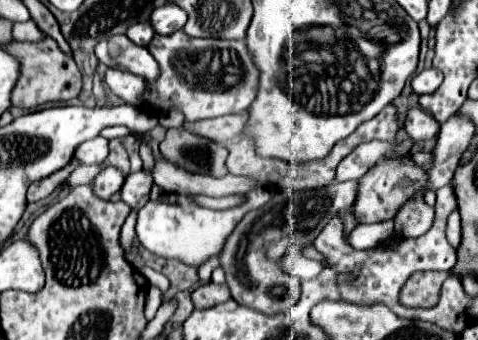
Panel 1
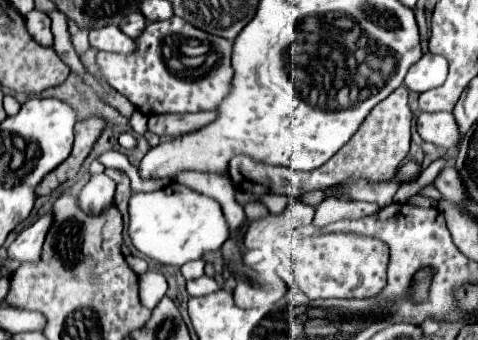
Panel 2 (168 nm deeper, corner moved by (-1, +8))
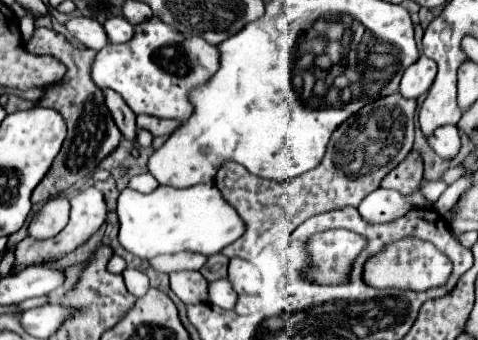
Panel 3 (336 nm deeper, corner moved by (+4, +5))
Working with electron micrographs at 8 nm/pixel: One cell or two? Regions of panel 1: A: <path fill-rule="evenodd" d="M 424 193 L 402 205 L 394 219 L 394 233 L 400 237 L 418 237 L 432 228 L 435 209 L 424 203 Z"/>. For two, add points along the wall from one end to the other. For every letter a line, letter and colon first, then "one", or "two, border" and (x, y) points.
A: one

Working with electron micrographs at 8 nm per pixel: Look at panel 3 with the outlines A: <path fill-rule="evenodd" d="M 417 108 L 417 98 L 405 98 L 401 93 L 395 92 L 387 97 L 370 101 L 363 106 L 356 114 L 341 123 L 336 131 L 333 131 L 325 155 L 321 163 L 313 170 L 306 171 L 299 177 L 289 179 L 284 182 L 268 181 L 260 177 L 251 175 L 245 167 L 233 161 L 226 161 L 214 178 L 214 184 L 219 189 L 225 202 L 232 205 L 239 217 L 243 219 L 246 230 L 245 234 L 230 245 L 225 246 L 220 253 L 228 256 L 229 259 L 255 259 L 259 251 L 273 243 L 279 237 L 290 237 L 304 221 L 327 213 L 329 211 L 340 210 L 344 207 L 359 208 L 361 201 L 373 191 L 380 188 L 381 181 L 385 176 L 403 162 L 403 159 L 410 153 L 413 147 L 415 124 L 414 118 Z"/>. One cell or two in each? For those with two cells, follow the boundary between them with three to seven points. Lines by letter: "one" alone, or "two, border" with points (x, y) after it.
A: one

